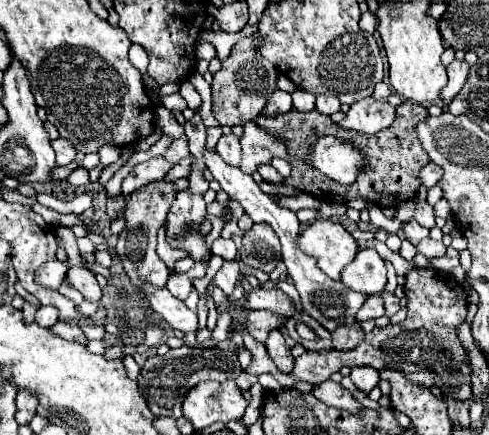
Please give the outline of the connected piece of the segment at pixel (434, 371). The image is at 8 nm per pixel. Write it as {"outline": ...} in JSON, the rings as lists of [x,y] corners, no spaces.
{"outline":[[[411,269],[405,275],[405,295],[409,297],[407,309],[409,315],[399,325],[375,327],[365,339],[349,349],[329,349],[329,351],[305,351],[301,357],[295,359],[293,377],[307,381],[307,383],[323,383],[341,367],[373,367],[381,369],[387,363],[395,365],[395,369],[403,371],[411,381],[421,383],[425,387],[437,385],[445,391],[447,397],[455,397],[461,401],[473,399],[469,387],[469,373],[471,369],[465,365],[465,351],[457,339],[457,327],[465,319],[467,313],[467,293],[465,289],[447,273],[437,269]]]}

